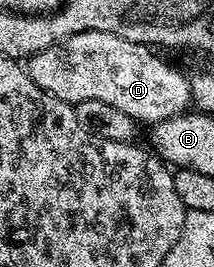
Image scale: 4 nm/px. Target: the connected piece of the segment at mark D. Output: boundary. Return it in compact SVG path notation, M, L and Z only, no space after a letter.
M80 32L79 35L73 35L61 44L52 45L45 51L33 54L28 58L26 69L39 87L69 104L99 100L127 113L137 123L145 121L147 125L154 125L163 119L188 112L192 104L188 76L185 77L155 53L158 52L150 46L132 43L110 32Z

